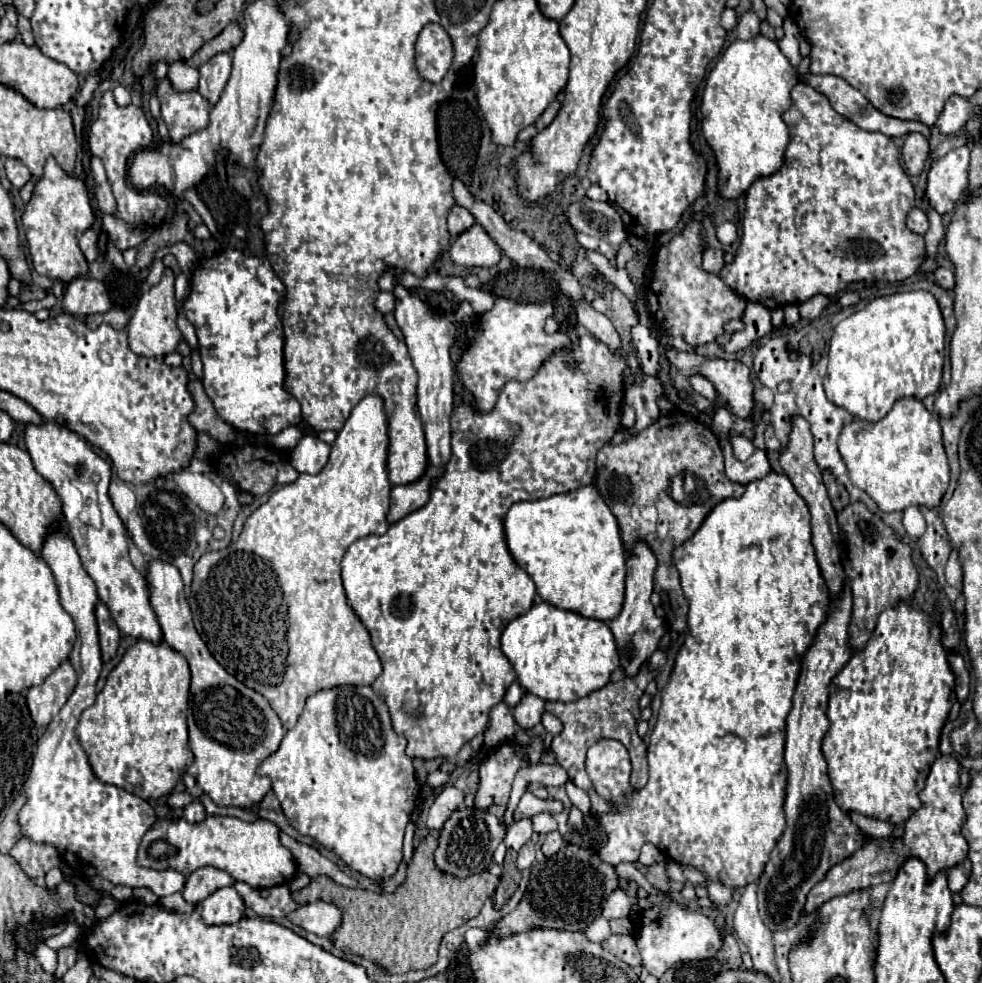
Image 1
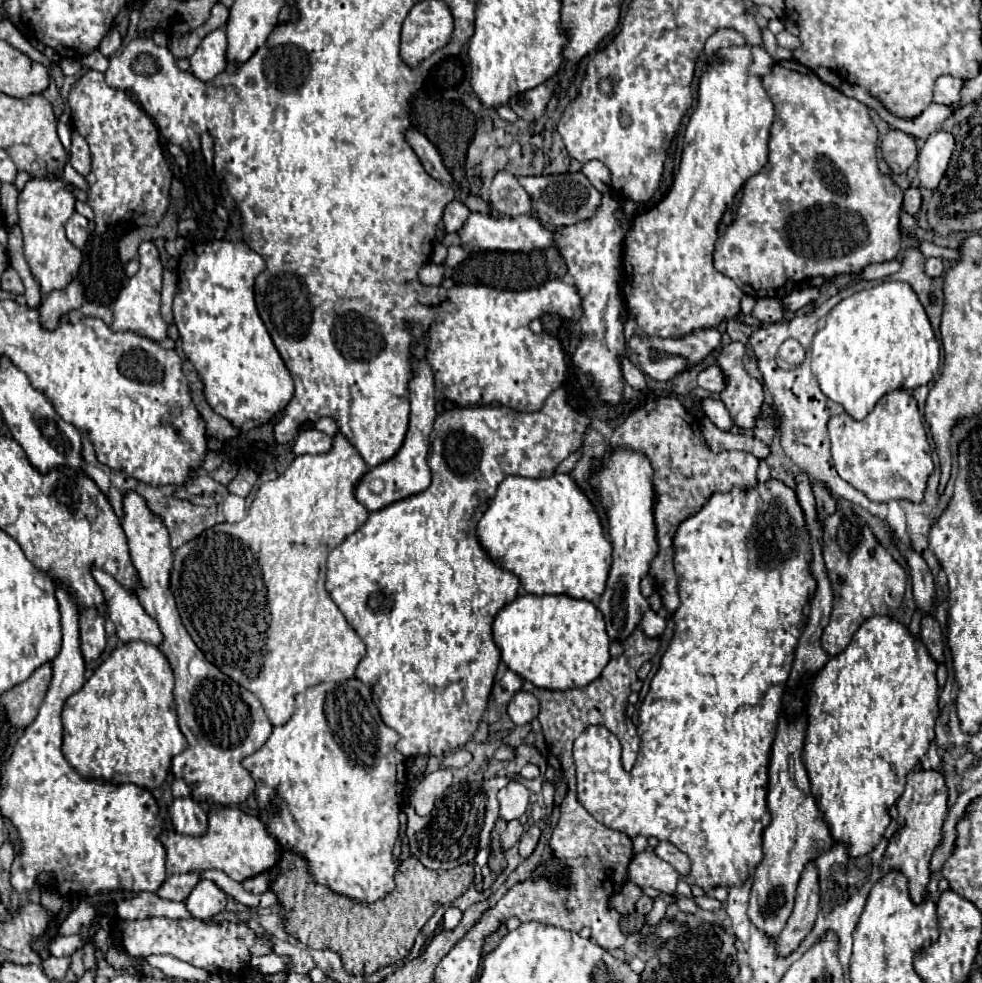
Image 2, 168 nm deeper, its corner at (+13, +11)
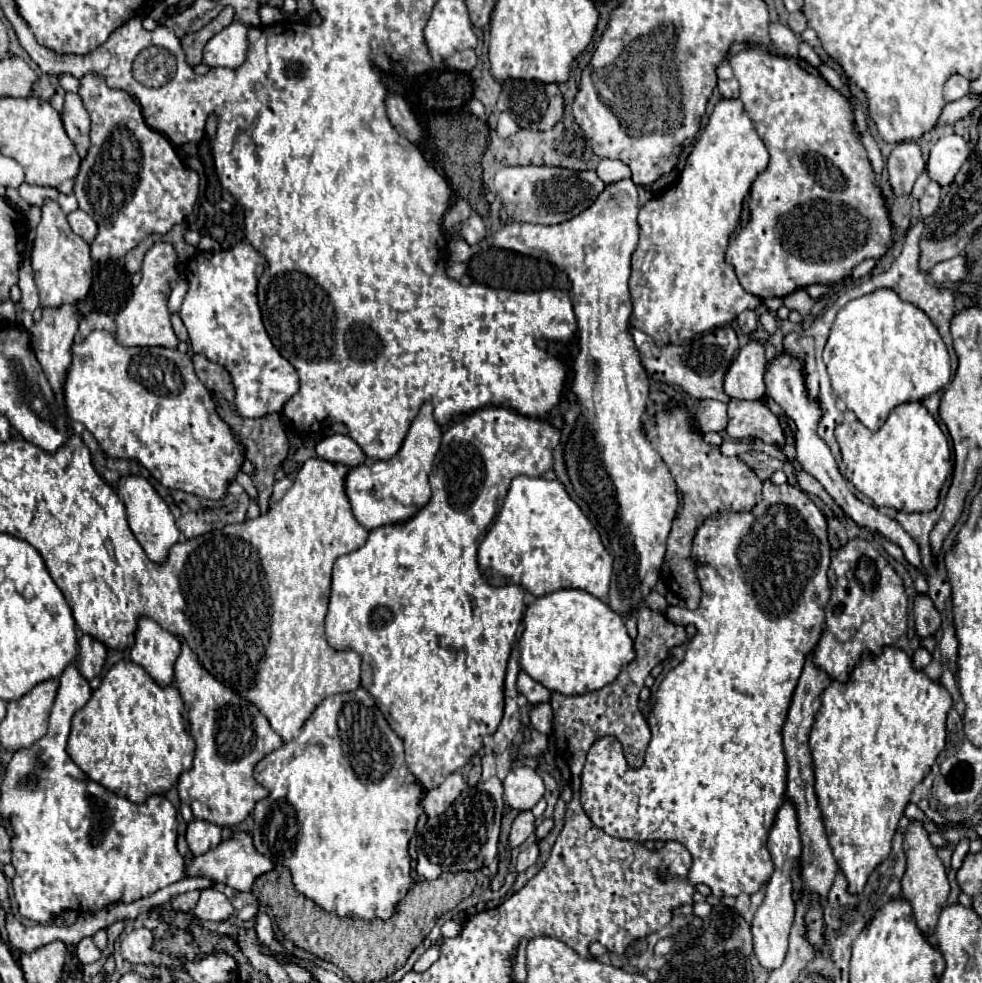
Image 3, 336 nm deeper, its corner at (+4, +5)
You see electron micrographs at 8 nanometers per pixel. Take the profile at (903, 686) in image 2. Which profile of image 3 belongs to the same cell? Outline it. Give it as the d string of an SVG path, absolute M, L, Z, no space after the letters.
M885 647L881 655L863 657L847 683L833 681L821 695L821 709L809 739L815 793L829 845L839 871L849 883L849 893L861 893L875 867L889 857L891 839L911 799L913 787L925 779L937 755L945 749L945 719L951 705L951 695L923 671L915 671L911 659L895 647Z

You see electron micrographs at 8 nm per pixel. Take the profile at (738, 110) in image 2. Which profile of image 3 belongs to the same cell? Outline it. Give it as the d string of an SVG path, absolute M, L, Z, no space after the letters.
M721 99L689 153L685 167L673 187L659 197L649 199L639 211L641 239L633 255L633 273L629 279L629 291L633 301L633 313L629 323L635 329L651 335L657 347L681 345L699 333L729 325L741 311L755 309L761 299L747 293L735 275L735 269L725 261L725 249L729 235L735 231L741 215L743 197L749 193L751 183L769 163L769 153L757 135L749 115L743 109L741 99Z

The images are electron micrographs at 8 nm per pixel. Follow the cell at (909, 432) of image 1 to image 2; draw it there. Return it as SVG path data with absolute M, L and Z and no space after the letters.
M906 389L886 393L862 421L852 419L848 413L832 417L828 421L828 435L832 441L832 459L838 475L858 491L866 493L870 501L922 501L934 463L916 399Z

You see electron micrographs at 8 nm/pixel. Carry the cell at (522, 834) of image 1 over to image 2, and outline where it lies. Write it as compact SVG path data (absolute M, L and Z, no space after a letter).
M510 783L498 793L500 817L504 821L520 819L528 807L528 789L522 783Z

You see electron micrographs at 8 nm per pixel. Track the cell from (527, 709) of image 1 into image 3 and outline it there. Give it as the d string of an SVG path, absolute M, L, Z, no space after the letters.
M549 703L535 705L531 711L531 723L539 733L551 733L553 729L553 711Z

